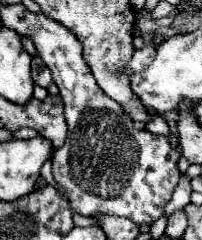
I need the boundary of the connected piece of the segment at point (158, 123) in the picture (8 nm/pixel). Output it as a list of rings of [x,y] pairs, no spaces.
[[[152,115],[152,123],[148,123],[146,127],[148,127],[152,133],[160,133],[160,135],[164,135],[164,137],[170,139],[170,127],[168,127],[168,123],[166,123],[160,115]]]

